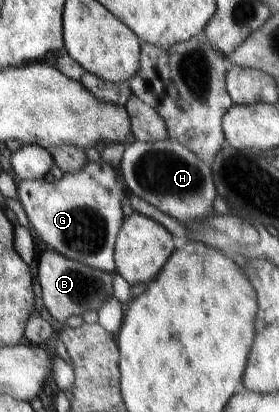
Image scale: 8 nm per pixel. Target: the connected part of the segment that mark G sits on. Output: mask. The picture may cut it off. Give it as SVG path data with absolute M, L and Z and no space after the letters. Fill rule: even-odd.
M91 162L83 170L64 174L55 182L22 180L18 197L26 212L34 233L46 243L48 250L82 262L91 268L116 274L114 261L115 239L126 218L122 212L122 200L128 192L111 164Z

